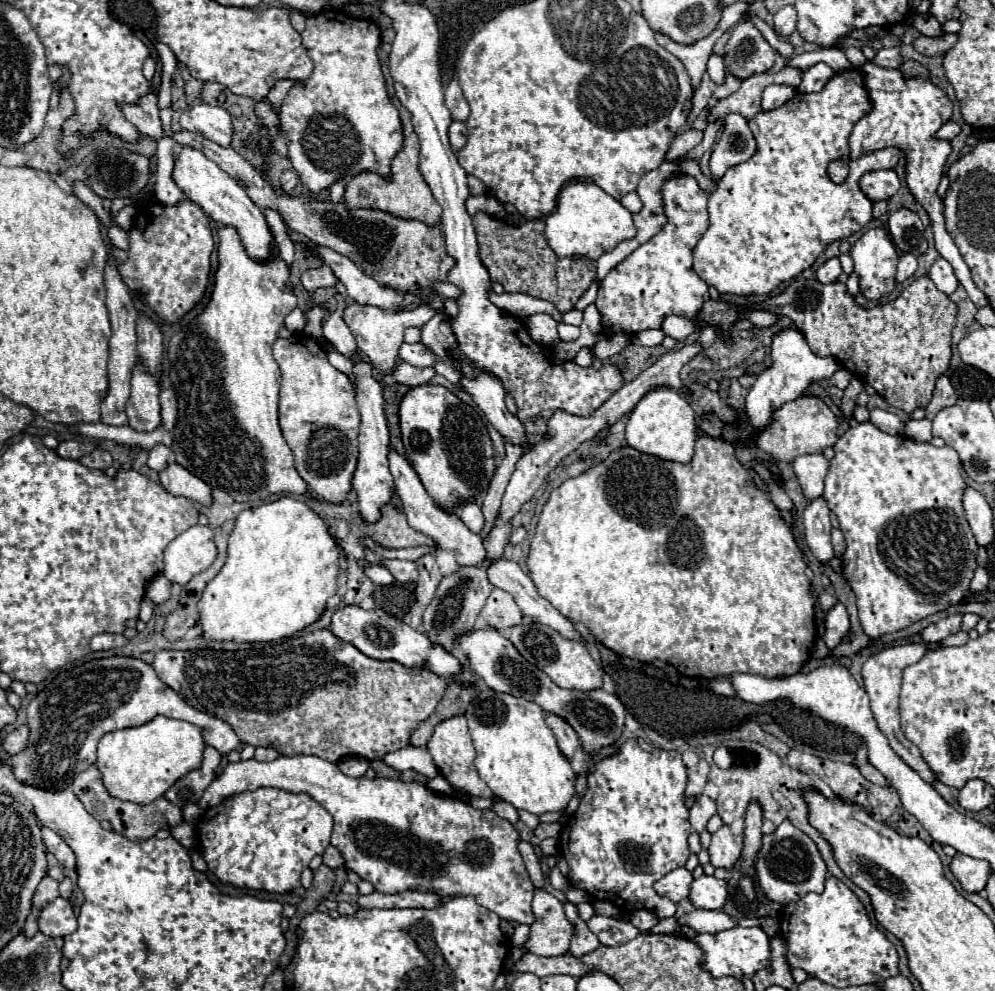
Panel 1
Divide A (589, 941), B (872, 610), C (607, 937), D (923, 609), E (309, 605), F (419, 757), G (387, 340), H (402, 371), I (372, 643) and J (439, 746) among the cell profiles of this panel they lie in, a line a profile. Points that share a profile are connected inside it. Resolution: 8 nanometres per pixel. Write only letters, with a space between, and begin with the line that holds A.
A
B D
C
E
F
G
H
I
J

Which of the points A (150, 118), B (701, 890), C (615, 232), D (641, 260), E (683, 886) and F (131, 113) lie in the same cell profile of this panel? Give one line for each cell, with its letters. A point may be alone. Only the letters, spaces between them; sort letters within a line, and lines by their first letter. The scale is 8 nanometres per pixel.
A F
B
C
D
E

